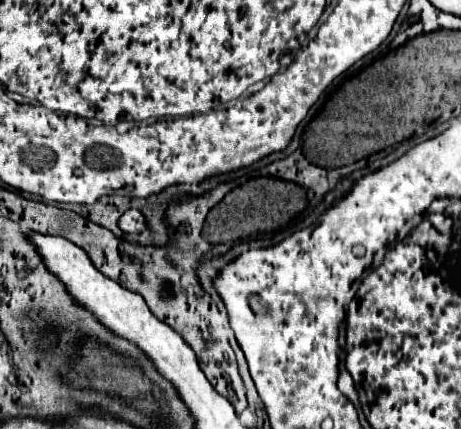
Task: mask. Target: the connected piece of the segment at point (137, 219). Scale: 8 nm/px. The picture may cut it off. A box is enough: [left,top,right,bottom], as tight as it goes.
[119,211,145,233]

